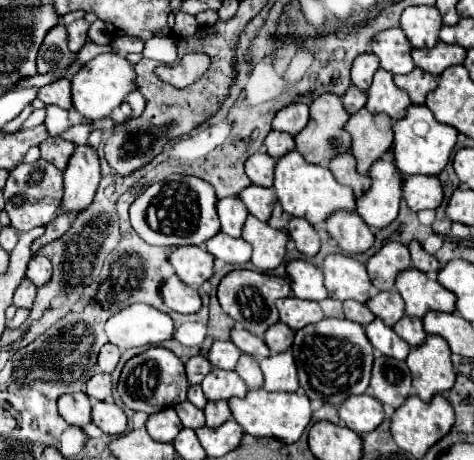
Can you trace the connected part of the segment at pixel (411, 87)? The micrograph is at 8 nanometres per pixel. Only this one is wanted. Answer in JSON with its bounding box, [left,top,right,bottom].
[394,68,436,104]

